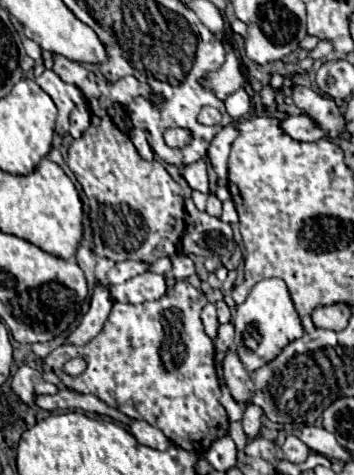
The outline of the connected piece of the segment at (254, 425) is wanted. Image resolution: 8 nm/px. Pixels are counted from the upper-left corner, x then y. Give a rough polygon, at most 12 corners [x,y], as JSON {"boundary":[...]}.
{"boundary":[[248,408],[242,427],[248,438],[256,438],[262,426],[262,410]]}

